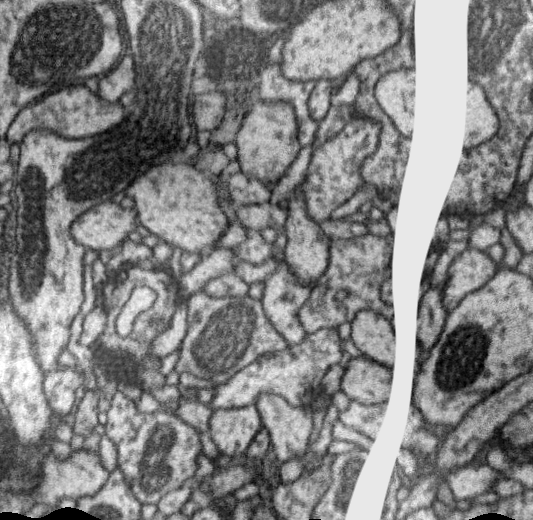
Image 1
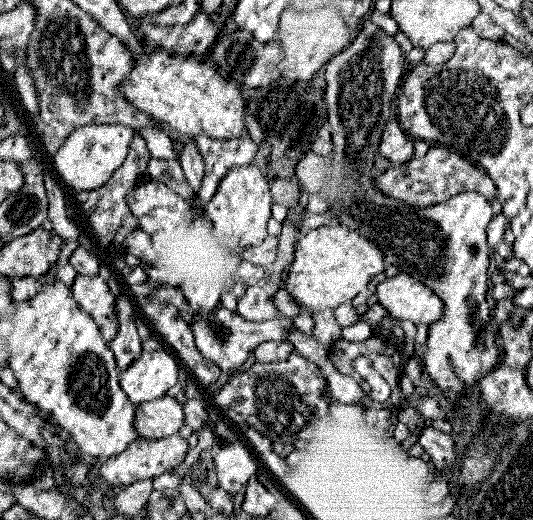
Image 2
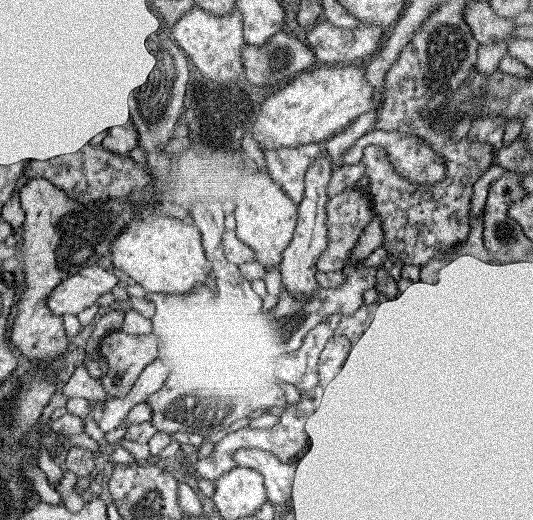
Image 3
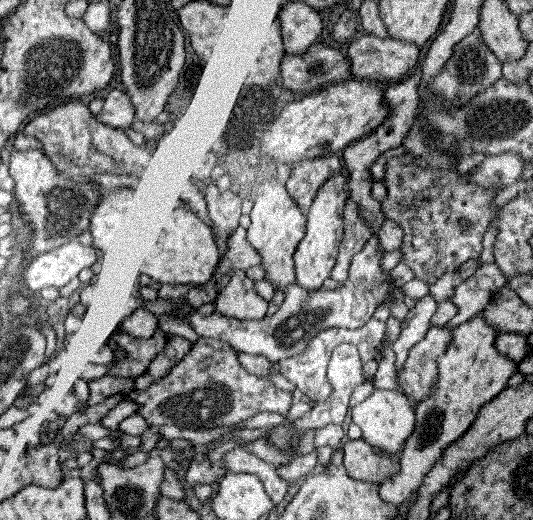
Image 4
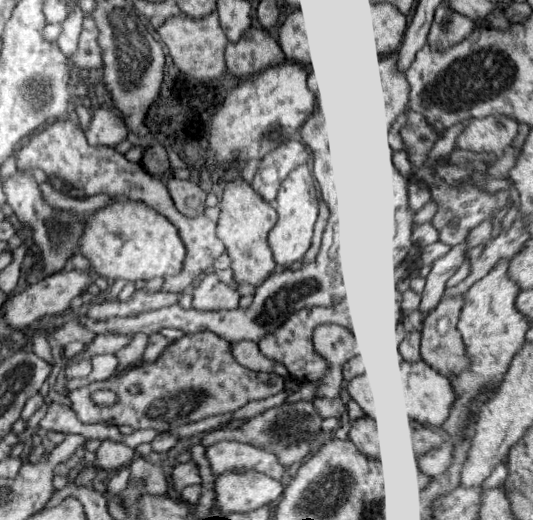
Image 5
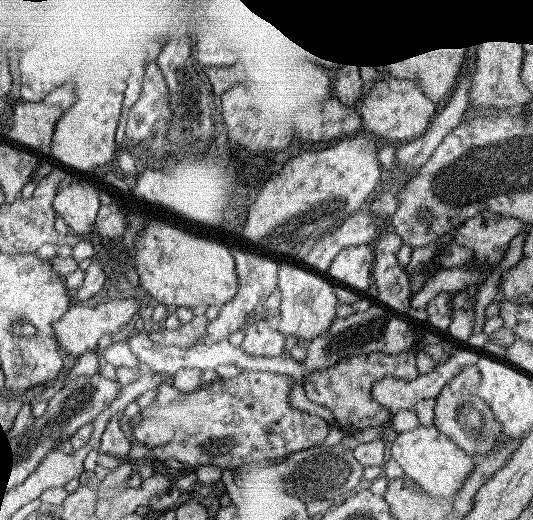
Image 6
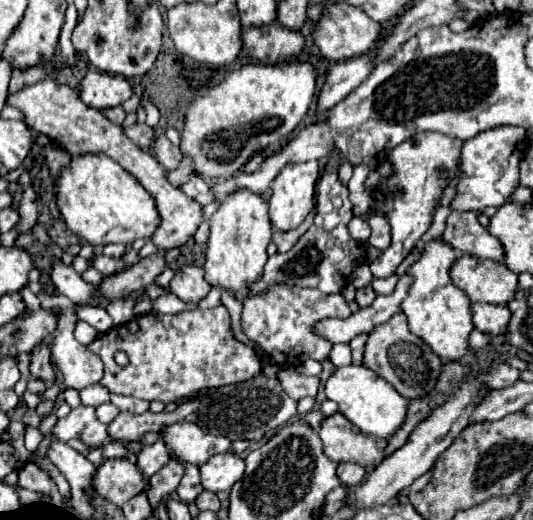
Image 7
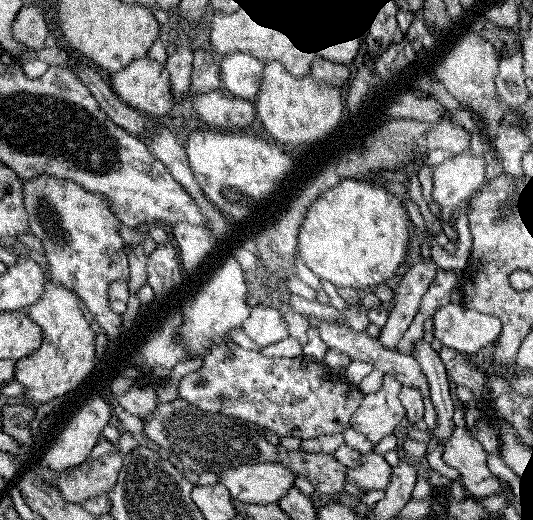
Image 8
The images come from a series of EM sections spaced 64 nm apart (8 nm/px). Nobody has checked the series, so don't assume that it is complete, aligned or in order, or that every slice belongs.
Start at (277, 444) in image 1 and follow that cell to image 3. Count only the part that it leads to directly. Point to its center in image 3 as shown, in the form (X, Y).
(280, 478)

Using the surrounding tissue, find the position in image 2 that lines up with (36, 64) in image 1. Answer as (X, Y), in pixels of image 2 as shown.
(483, 133)

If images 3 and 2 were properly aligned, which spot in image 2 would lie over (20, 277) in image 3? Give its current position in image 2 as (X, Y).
(482, 289)

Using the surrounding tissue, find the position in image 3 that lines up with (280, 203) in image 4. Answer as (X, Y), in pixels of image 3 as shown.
(266, 200)

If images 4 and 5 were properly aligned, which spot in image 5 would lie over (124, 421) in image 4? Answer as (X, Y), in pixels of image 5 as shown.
(114, 431)

